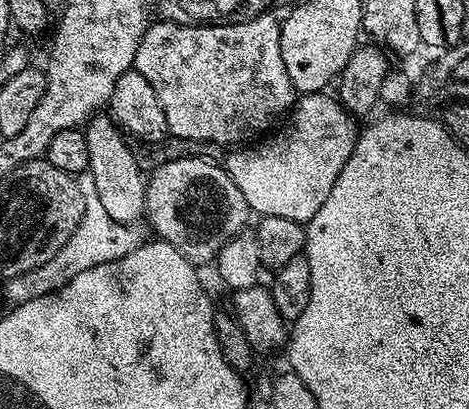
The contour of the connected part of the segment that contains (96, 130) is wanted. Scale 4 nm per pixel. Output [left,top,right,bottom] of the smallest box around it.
[85,113,141,223]

